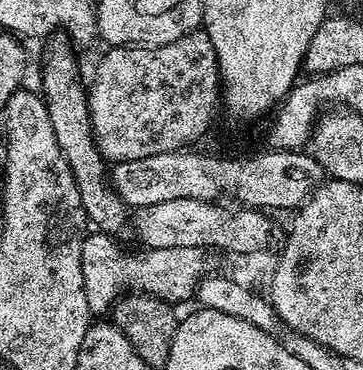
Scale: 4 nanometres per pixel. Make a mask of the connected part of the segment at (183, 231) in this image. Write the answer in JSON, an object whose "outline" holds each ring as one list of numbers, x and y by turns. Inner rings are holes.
{"outline":[[195,198,173,199,151,204,136,210,137,235,150,249,179,247,210,247,215,245,233,252,247,254,266,248,273,225,264,212,257,209,239,209,233,213,221,211,215,203],[251,223,251,227,247,227]]}

